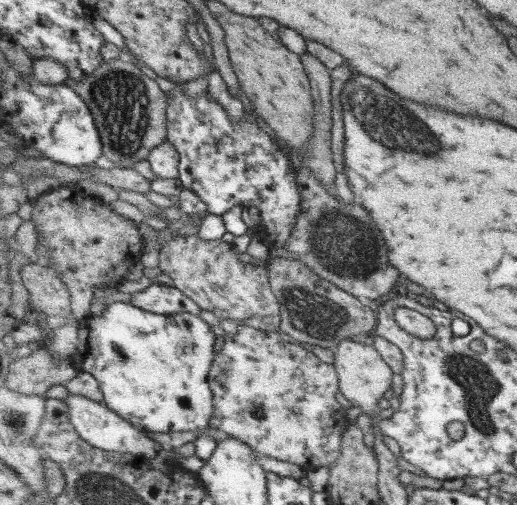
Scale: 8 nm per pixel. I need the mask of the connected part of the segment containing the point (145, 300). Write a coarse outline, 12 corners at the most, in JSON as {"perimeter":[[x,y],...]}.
{"perimeter":[[159,282],[132,294],[134,303],[163,315],[203,310],[175,285]]}

